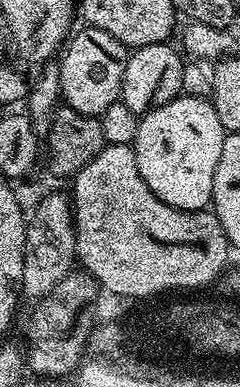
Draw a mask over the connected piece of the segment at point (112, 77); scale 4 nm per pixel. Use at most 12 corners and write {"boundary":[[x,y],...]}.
{"boundary":[[89,28],[60,53],[61,96],[99,118],[120,101],[123,46]]}

